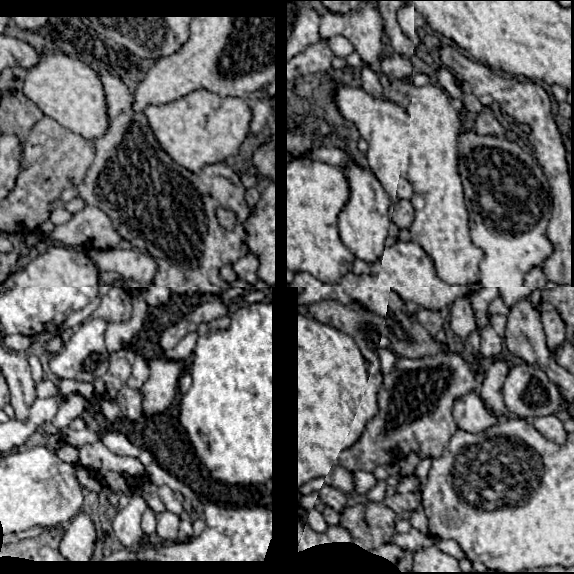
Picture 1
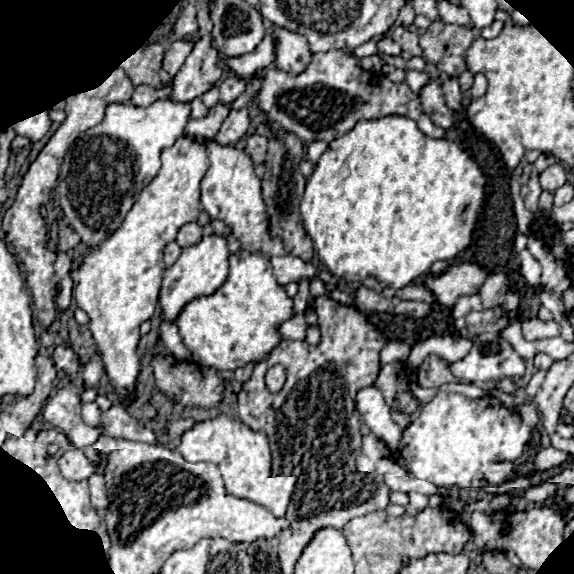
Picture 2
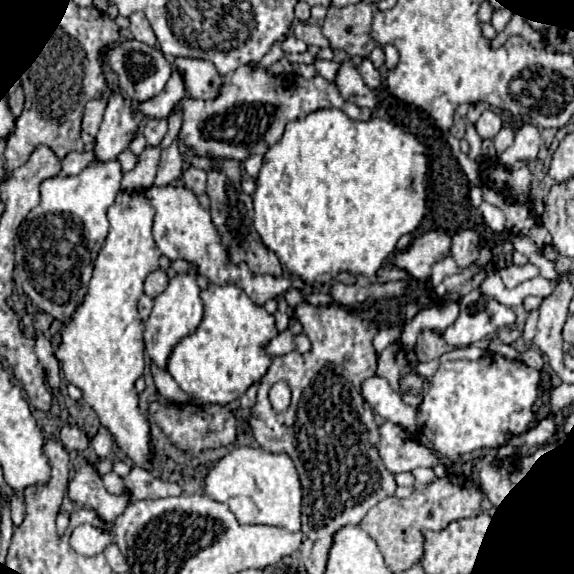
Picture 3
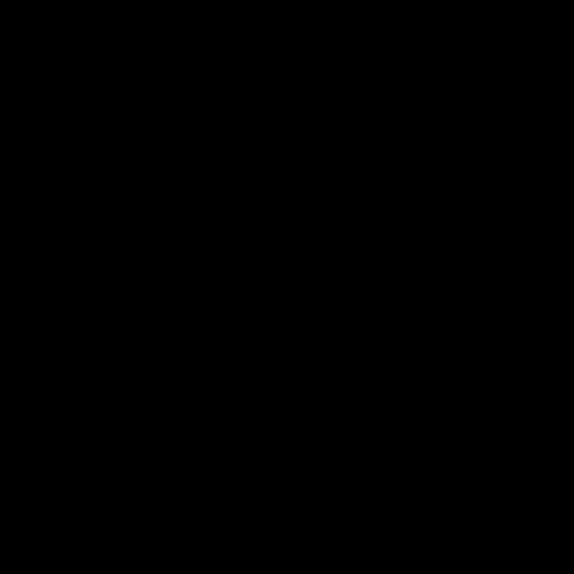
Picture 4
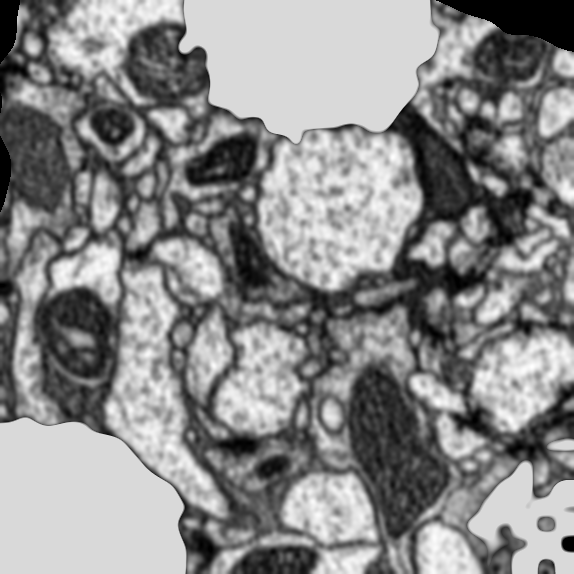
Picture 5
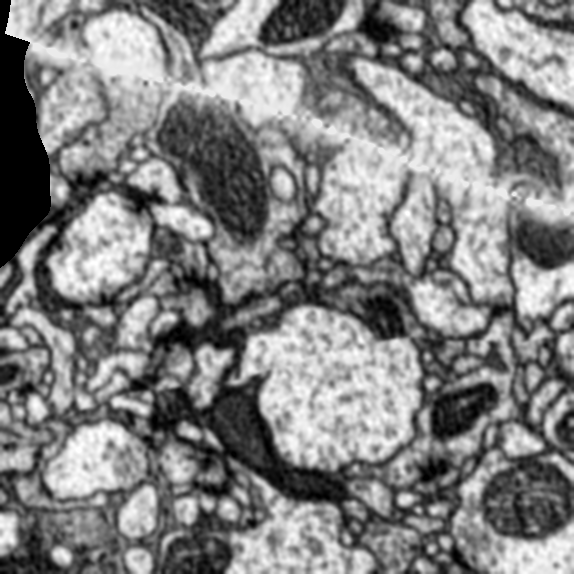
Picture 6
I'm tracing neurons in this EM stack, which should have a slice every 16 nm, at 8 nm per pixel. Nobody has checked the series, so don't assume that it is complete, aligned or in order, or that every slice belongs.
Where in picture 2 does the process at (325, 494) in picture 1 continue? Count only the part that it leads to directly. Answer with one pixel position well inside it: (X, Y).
(450, 87)

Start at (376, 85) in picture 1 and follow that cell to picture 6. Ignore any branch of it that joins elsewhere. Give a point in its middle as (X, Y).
(412, 63)

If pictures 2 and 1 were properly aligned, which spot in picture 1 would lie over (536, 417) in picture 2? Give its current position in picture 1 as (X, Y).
(11, 345)

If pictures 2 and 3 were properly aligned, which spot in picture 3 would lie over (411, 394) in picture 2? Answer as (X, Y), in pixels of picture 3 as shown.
(415, 373)

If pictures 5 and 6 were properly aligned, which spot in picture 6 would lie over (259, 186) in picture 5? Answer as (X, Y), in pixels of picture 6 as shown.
(422, 392)

